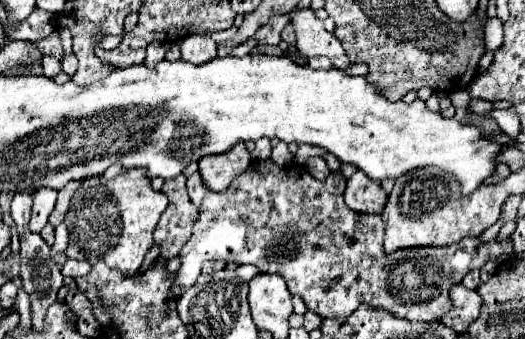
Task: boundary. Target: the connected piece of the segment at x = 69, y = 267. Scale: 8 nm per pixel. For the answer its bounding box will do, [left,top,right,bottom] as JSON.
[62,260,90,278]

